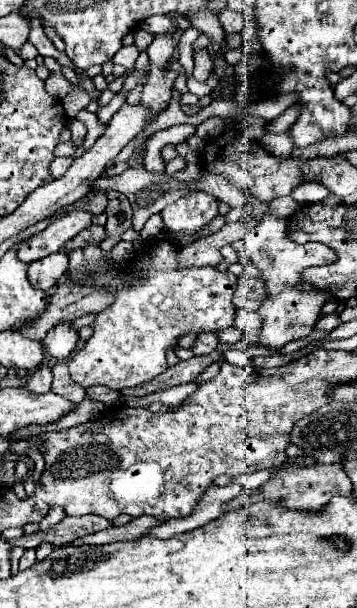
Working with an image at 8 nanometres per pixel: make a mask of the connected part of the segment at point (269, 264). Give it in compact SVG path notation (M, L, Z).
M267 211L259 225L249 231L243 239L245 253L255 263L257 269L261 269L261 279L267 283L269 297L265 299L263 307L259 309L263 317L263 329L261 329L261 345L269 349L281 349L283 345L305 339L311 335L315 321L319 319L319 309L327 301L327 293L315 291L315 293L303 293L297 289L297 283L301 281L301 271L313 265L327 265L337 261L337 253L323 245L323 243L293 243L287 239L287 220L273 215Z

